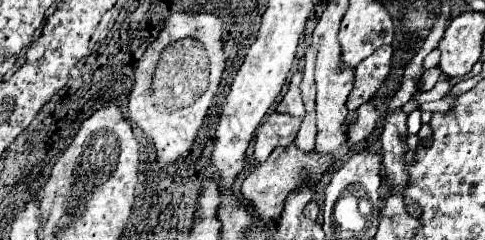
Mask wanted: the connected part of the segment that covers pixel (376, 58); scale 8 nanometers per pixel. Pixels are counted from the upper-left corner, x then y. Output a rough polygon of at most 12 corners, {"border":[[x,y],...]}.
{"border":[[392,45],[378,47],[354,71],[348,123],[390,73]]}

